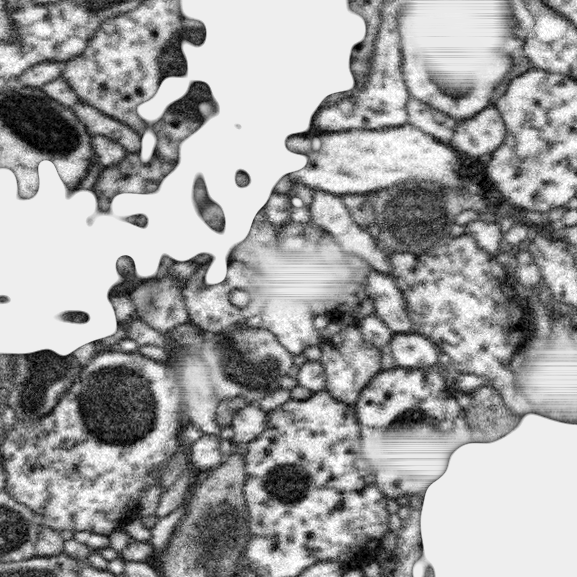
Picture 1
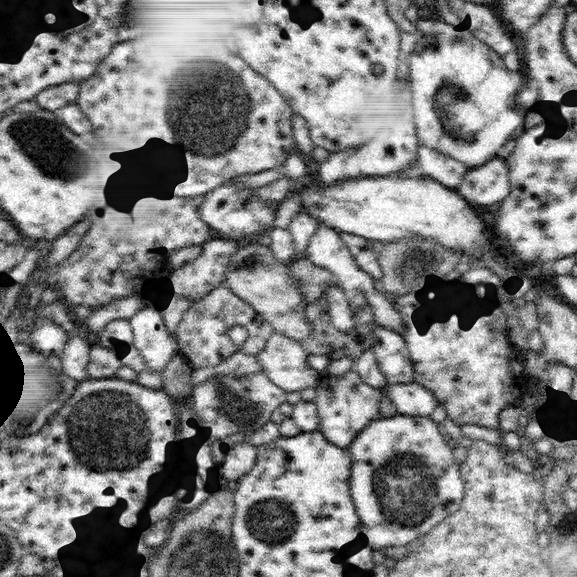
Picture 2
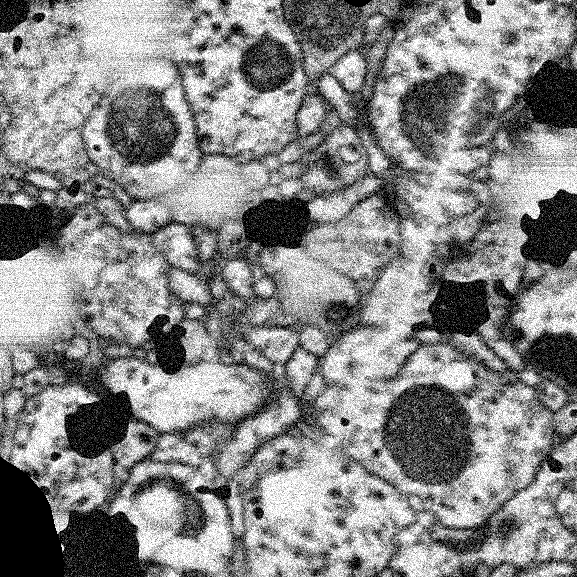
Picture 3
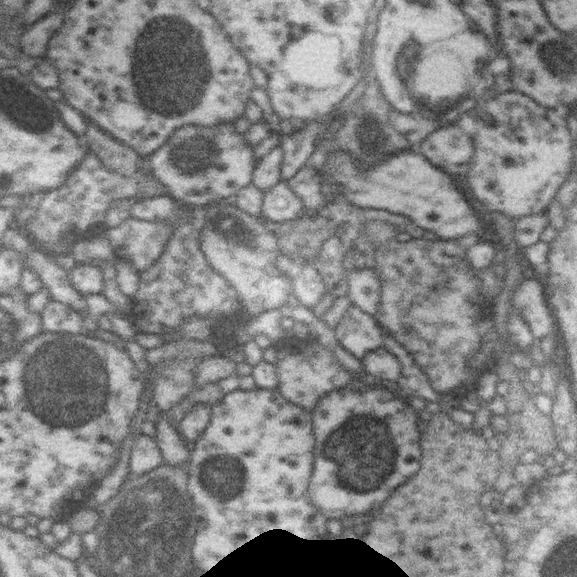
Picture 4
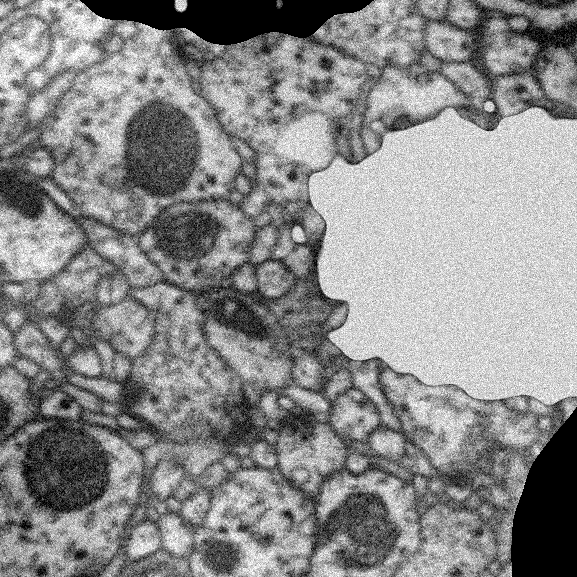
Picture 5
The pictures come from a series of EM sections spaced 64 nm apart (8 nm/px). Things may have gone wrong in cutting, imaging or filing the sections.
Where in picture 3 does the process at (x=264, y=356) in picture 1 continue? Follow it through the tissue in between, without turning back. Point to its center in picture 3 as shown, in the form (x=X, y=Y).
(x=340, y=160)

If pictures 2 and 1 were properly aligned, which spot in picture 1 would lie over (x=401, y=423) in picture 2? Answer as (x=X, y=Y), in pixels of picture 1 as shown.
(x=408, y=377)

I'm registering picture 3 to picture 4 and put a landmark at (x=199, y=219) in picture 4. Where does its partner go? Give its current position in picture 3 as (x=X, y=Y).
(x=357, y=309)

